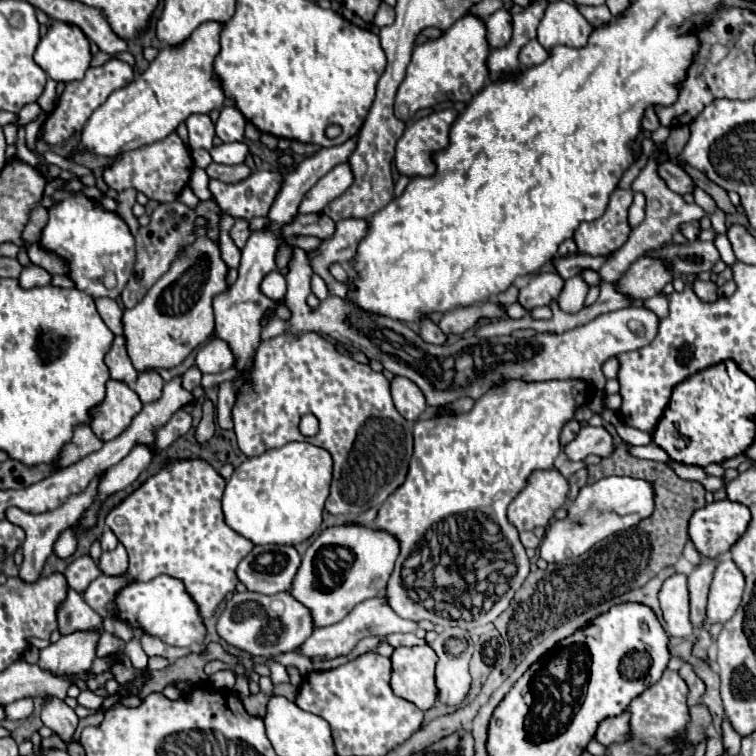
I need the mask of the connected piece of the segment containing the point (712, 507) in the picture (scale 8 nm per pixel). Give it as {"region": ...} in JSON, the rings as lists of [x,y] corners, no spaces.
{"region":[[[714,501],[690,517],[688,535],[702,557],[718,559],[728,553],[730,547],[748,529],[750,511],[742,503]]]}

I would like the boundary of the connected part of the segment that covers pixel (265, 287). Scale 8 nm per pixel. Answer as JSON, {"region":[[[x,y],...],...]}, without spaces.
{"region":[[[272,271],[268,273],[262,283],[260,283],[260,291],[268,297],[268,299],[274,299],[274,301],[280,301],[284,295],[286,295],[286,279],[280,271]]]}

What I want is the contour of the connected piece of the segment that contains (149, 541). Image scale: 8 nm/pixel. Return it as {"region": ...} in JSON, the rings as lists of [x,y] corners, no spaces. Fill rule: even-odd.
{"region":[[[172,459],[156,475],[148,477],[136,491],[132,491],[124,501],[112,507],[110,513],[106,515],[106,525],[114,531],[118,541],[128,551],[126,573],[124,575],[106,575],[106,573],[100,575],[84,591],[84,601],[98,615],[116,617],[118,615],[116,597],[126,585],[134,581],[152,581],[158,575],[168,575],[184,583],[186,593],[198,605],[198,613],[202,619],[212,617],[220,601],[226,597],[226,593],[236,589],[236,583],[238,583],[236,567],[254,547],[250,539],[242,537],[240,533],[236,533],[234,529],[226,525],[224,513],[220,507],[224,487],[226,487],[224,477],[204,459]]]}

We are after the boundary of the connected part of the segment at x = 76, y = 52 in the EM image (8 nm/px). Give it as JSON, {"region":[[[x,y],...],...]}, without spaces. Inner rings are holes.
{"region":[[[54,21],[40,39],[34,61],[54,81],[80,81],[90,67],[90,43],[82,29]]]}

